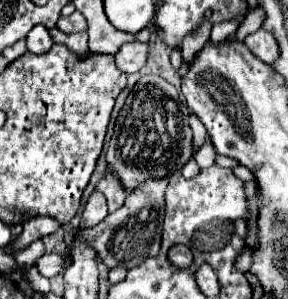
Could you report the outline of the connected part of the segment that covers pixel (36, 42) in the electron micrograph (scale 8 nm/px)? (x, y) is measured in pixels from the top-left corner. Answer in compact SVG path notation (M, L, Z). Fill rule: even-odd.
M34 26L28 36L26 36L26 42L28 42L28 50L34 52L34 54L44 54L52 48L52 38L48 34L48 30L44 26Z

